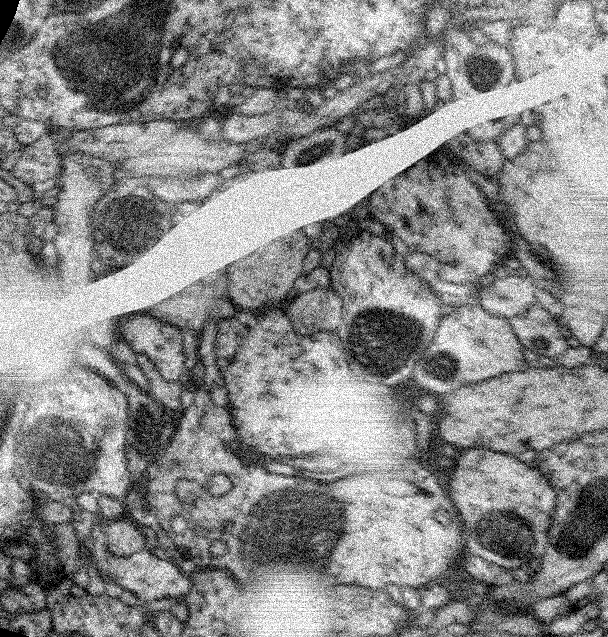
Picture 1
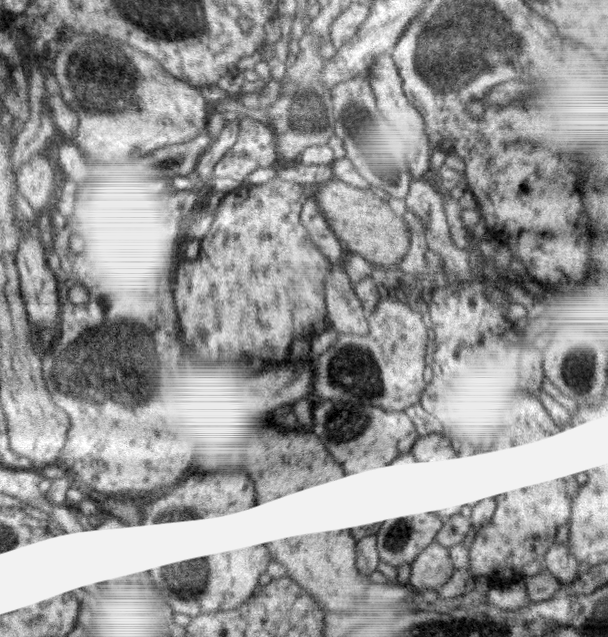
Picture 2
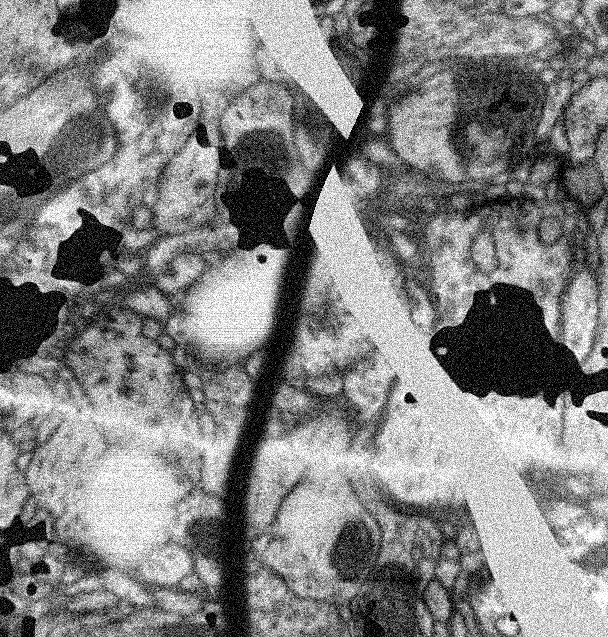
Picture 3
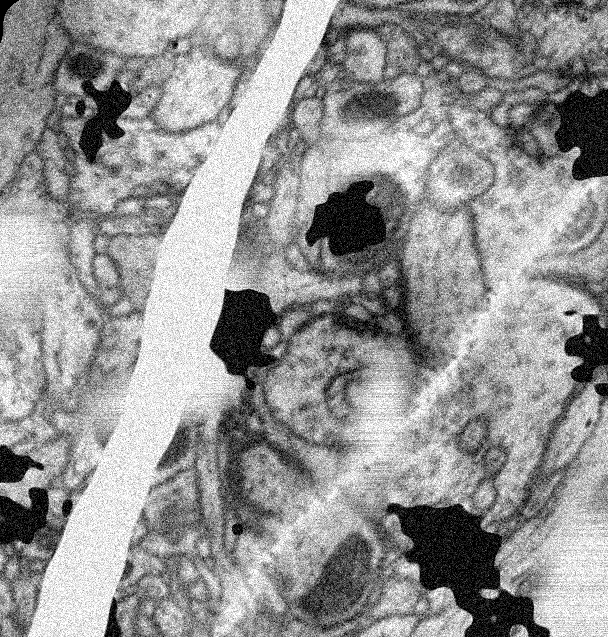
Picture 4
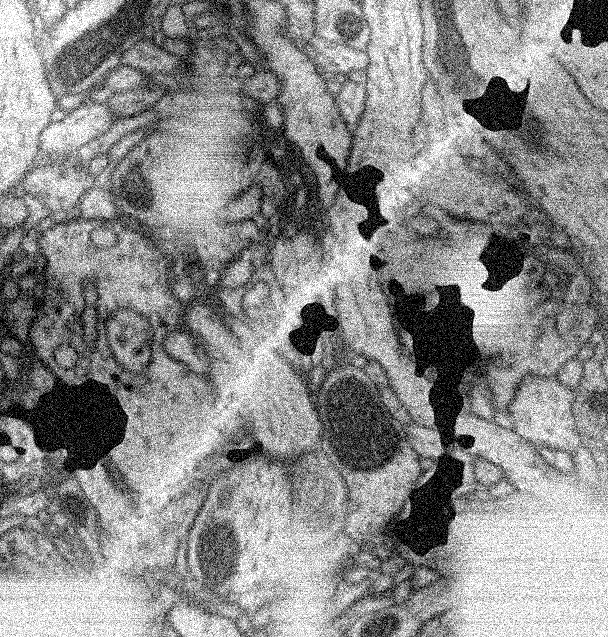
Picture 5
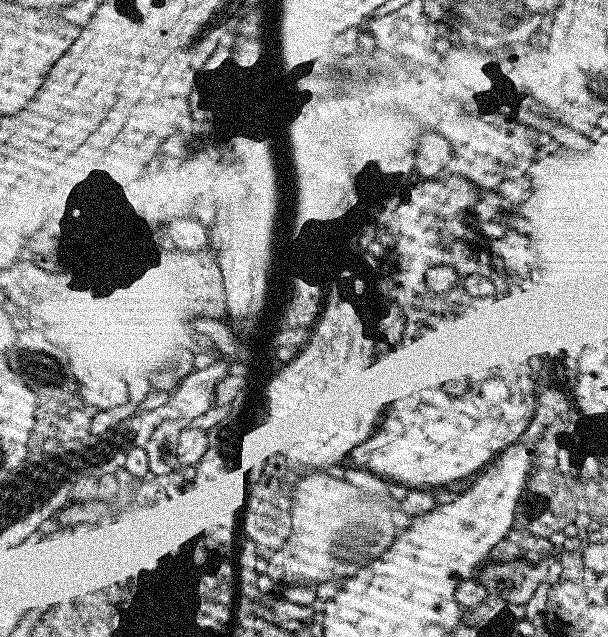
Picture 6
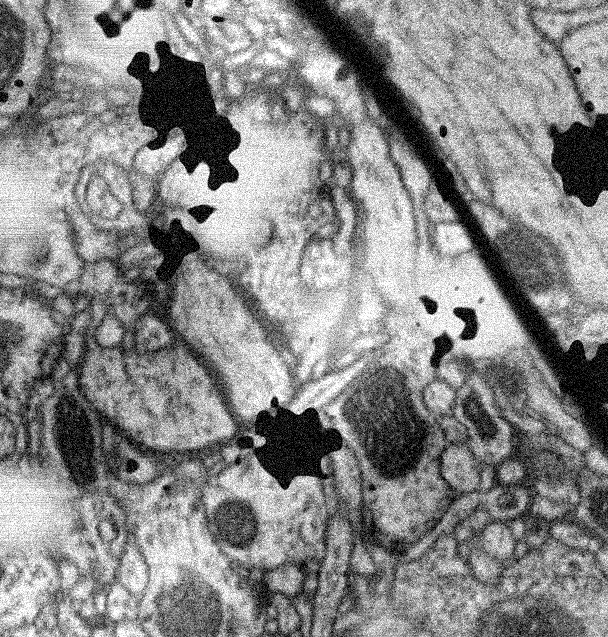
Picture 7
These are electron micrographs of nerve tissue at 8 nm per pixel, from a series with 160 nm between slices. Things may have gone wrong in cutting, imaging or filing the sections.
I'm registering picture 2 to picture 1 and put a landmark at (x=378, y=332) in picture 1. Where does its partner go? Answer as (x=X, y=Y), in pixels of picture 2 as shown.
(x=352, y=364)

